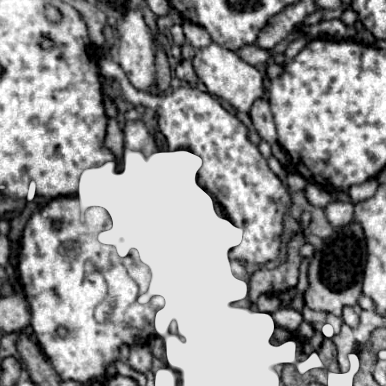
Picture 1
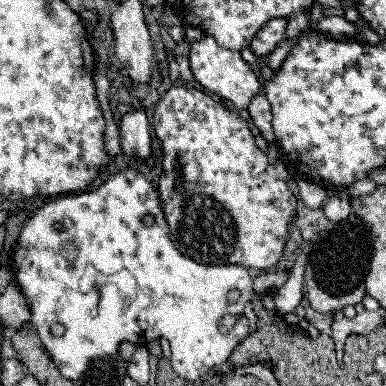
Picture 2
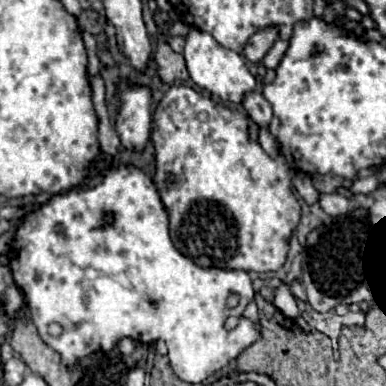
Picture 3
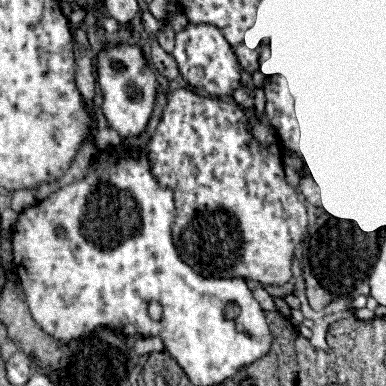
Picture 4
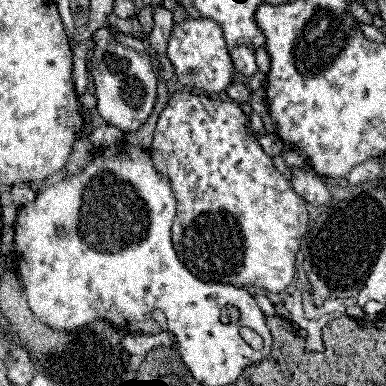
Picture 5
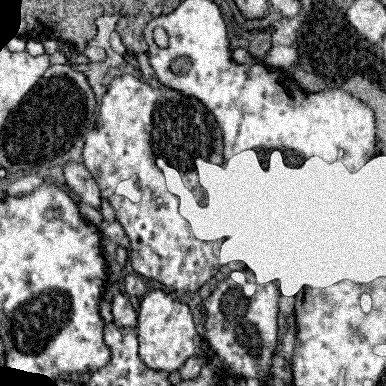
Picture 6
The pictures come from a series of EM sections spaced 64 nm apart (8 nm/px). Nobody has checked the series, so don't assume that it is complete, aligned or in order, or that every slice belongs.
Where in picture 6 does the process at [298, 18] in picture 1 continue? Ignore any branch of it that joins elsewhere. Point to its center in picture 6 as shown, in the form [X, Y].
[124, 314]

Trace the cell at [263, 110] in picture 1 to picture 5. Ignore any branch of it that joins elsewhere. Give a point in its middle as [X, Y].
[238, 92]

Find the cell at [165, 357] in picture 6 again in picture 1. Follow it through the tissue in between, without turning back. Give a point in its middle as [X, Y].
[224, 73]

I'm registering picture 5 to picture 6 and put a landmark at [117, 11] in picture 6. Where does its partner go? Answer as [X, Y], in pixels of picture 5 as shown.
[300, 359]

